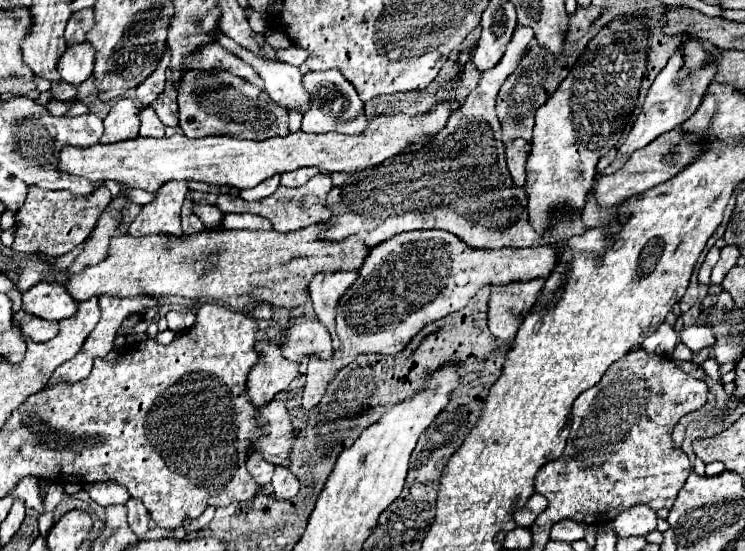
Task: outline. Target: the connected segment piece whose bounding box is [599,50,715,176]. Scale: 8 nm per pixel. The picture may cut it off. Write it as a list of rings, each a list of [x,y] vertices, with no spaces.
[[[677,50],[675,56],[667,62],[667,66],[659,72],[659,76],[655,78],[655,82],[651,84],[651,88],[649,88],[649,92],[647,92],[647,100],[643,102],[643,110],[641,110],[641,114],[637,116],[637,120],[635,120],[635,124],[633,124],[633,128],[631,128],[627,140],[619,146],[619,150],[617,150],[617,158],[615,158],[613,164],[607,166],[599,176],[607,174],[607,172],[615,172],[615,170],[619,170],[619,168],[629,160],[629,156],[631,156],[635,150],[647,146],[649,142],[653,142],[653,140],[655,140],[657,136],[661,136],[663,132],[673,130],[673,128],[681,126],[685,120],[691,118],[691,114],[695,112],[695,108],[701,104],[703,90],[707,90],[709,80],[715,76],[715,66],[699,68],[693,76],[685,78],[681,84],[675,84],[681,64],[683,64],[683,54],[681,54],[681,50]]]

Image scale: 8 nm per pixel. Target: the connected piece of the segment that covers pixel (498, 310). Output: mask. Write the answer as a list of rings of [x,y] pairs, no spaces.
[[[535,278],[529,282],[511,282],[493,286],[489,296],[489,330],[503,342],[513,342],[523,316],[533,308],[545,280]]]

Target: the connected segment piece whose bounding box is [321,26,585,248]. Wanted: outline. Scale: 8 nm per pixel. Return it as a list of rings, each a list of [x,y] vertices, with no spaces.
[[[517,26],[501,62],[495,68],[483,72],[479,86],[467,96],[463,106],[451,114],[451,120],[441,130],[441,134],[435,136],[435,140],[429,142],[425,148],[413,154],[403,154],[399,160],[391,162],[389,166],[385,164],[377,166],[373,172],[369,172],[369,178],[357,184],[333,188],[327,196],[327,206],[333,210],[333,218],[337,218],[337,222],[335,226],[323,230],[321,236],[325,240],[345,240],[347,236],[357,236],[365,240],[369,246],[377,246],[383,240],[389,240],[391,236],[401,232],[437,228],[459,236],[459,240],[469,244],[469,248],[505,248],[505,246],[527,248],[539,244],[561,244],[561,240],[569,240],[571,236],[583,234],[585,226],[581,222],[581,212],[565,210],[563,214],[557,214],[557,222],[551,226],[551,230],[539,236],[527,218],[527,196],[523,188],[515,186],[513,190],[513,180],[505,166],[505,152],[503,152],[505,148],[501,142],[501,124],[495,114],[495,98],[505,78],[517,68],[531,40],[533,40],[531,28]]]

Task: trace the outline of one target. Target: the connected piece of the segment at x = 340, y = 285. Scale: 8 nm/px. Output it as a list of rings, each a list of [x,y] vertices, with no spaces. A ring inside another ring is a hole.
[[[333,272],[333,274],[317,274],[311,280],[311,302],[317,312],[319,322],[331,332],[333,336],[333,348],[339,350],[339,338],[335,334],[335,312],[339,306],[339,298],[343,298],[343,292],[355,282],[357,272]]]

